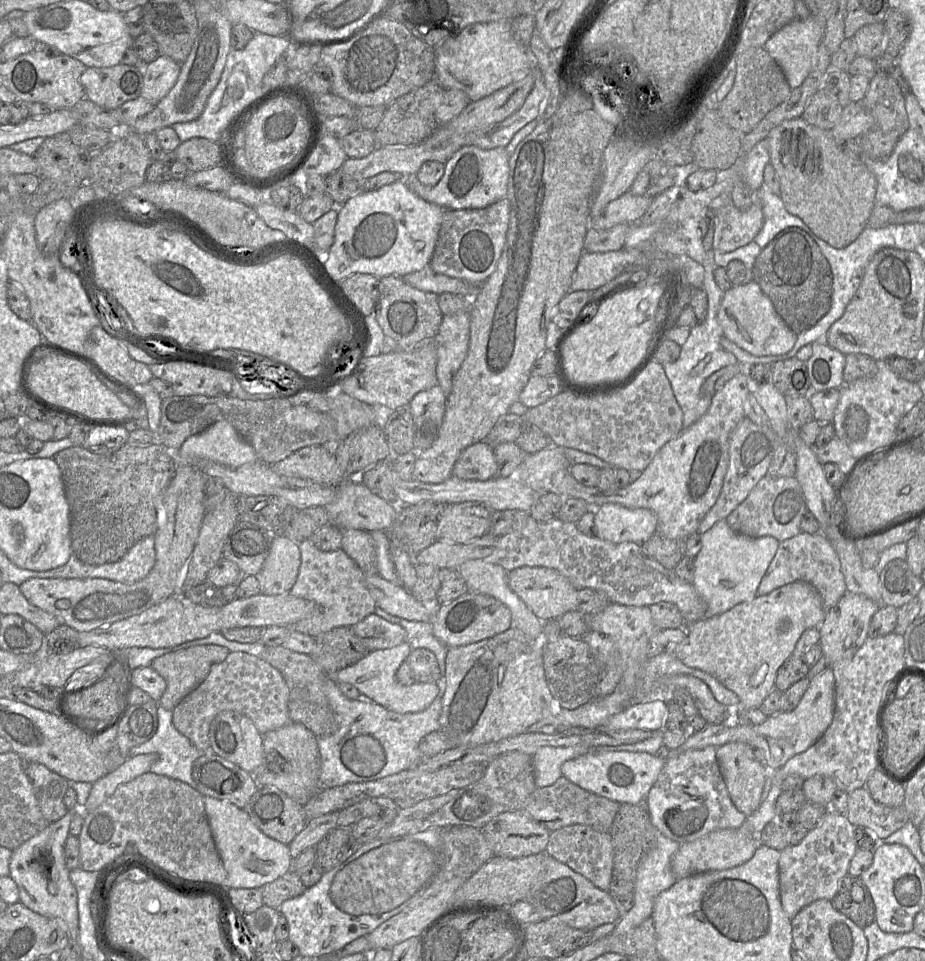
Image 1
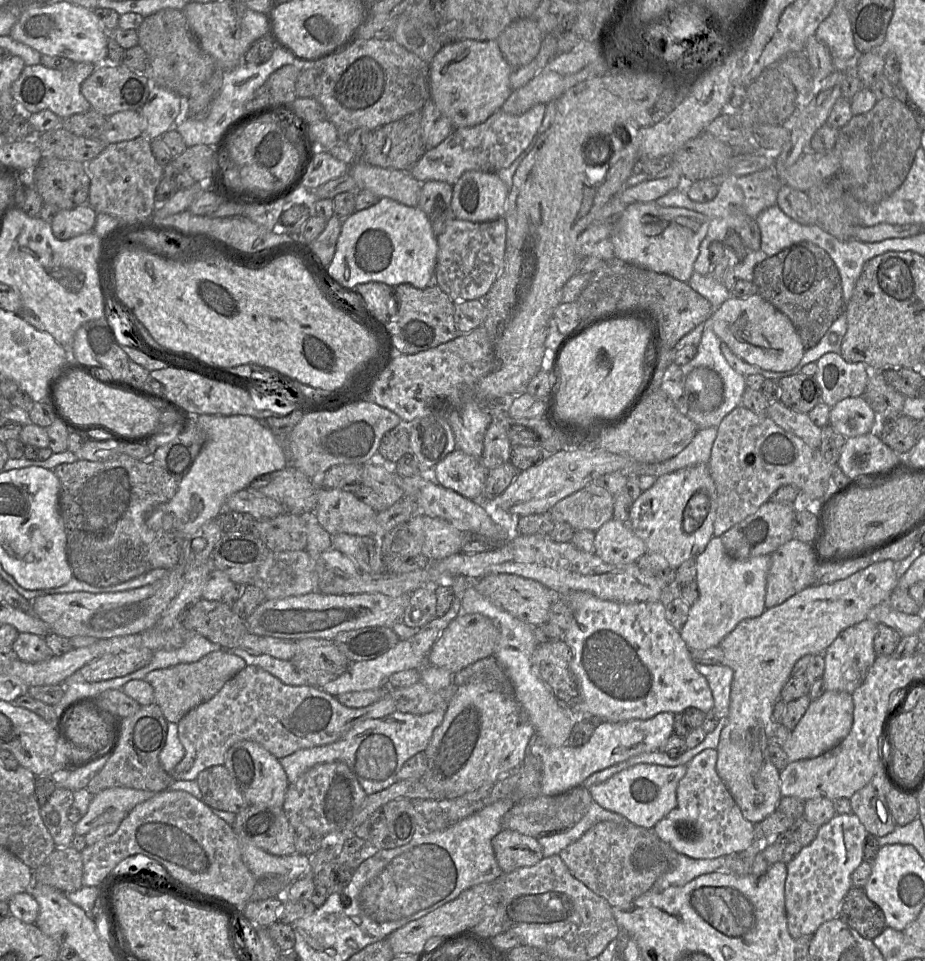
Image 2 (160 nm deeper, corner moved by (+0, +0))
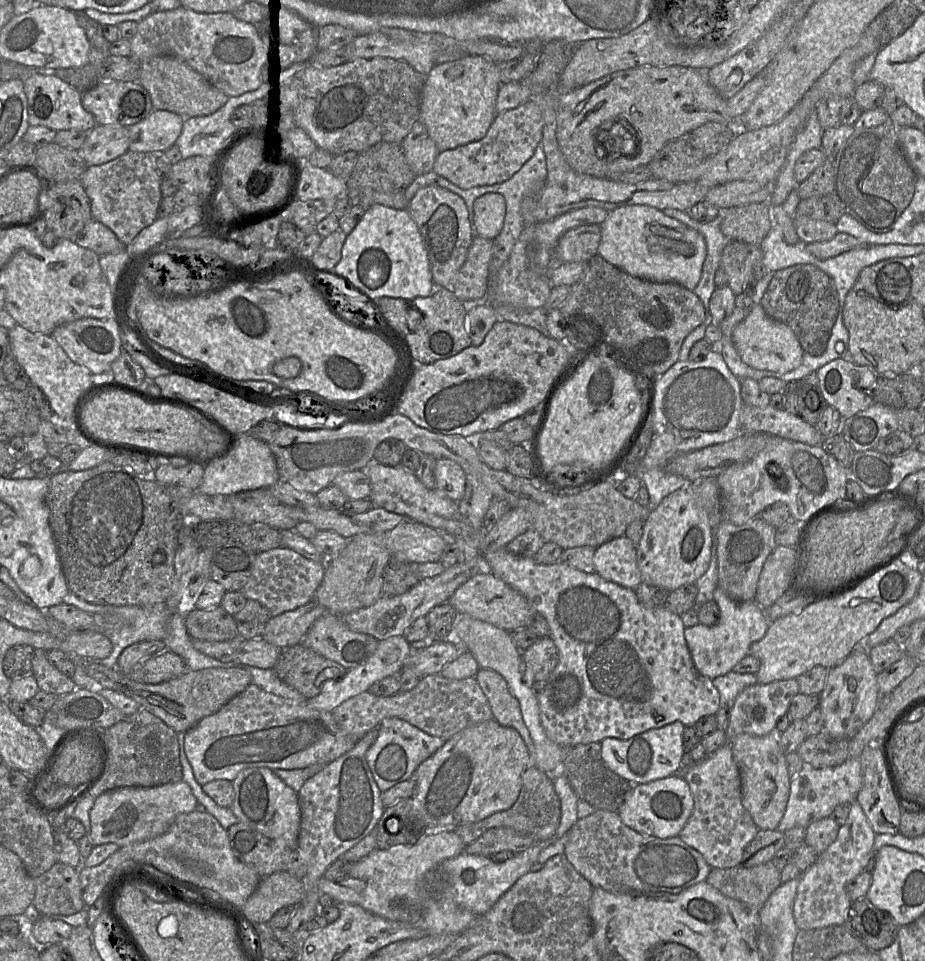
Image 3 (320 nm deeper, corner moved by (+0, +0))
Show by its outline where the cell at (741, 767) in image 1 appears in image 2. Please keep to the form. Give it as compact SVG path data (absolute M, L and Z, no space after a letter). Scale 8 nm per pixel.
M884 560L881 562L876 562L868 567L857 571L856 573L850 575L849 577L839 580L829 584L816 584L810 585L800 592L796 593L792 597L788 598L783 603L774 606L772 608L766 609L760 616L755 618L744 619L739 622L736 627L720 642L719 647L723 650L723 659L722 665L728 666L733 670L733 679L731 682L731 690L730 690L730 705L729 705L729 713L728 713L728 723L722 729L720 734L719 743L717 746L717 763L716 770L718 776L720 777L723 784L726 786L727 790L731 794L735 803L739 807L743 817L750 821L752 824L758 824L762 822L767 816L777 810L779 801L781 799L781 782L780 782L780 772L774 767L774 765L770 762L767 756L767 747L770 743L770 738L772 736L772 710L775 703L781 699L780 691L785 685L786 681L791 676L791 671L796 663L802 656L810 654L810 655L822 655L827 647L836 639L840 632L844 629L861 622L862 620L868 617L870 610L876 605L889 602L889 597L892 591L897 587L899 581L899 577L895 572L895 562L892 560Z

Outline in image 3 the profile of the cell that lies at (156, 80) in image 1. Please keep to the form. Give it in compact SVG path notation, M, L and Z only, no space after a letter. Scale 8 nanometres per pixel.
M153 109L140 122L127 127L129 150L157 155L175 144L184 117L167 110Z

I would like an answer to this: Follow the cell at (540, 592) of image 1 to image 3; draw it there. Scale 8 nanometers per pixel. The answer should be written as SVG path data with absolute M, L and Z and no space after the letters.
M478 572L459 586L447 601L458 614L467 614L506 631L528 628L535 610L520 592L491 572Z

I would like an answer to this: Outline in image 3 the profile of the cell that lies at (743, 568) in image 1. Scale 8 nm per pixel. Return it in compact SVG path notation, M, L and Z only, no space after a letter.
M716 587L713 591L713 601L719 608L719 618L714 625L698 623L684 628L684 638L693 664L699 673L710 680L733 671L735 665L749 655L751 644L764 637L770 623L765 610L755 600L735 601Z

